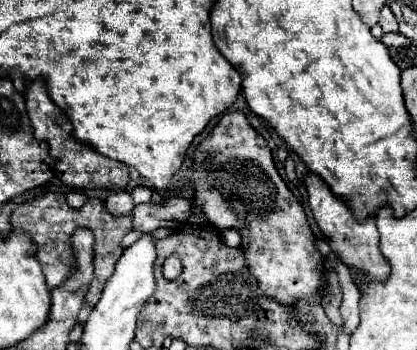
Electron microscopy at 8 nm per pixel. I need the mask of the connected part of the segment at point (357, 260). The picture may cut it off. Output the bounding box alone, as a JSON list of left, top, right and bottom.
[303,171,389,281]

